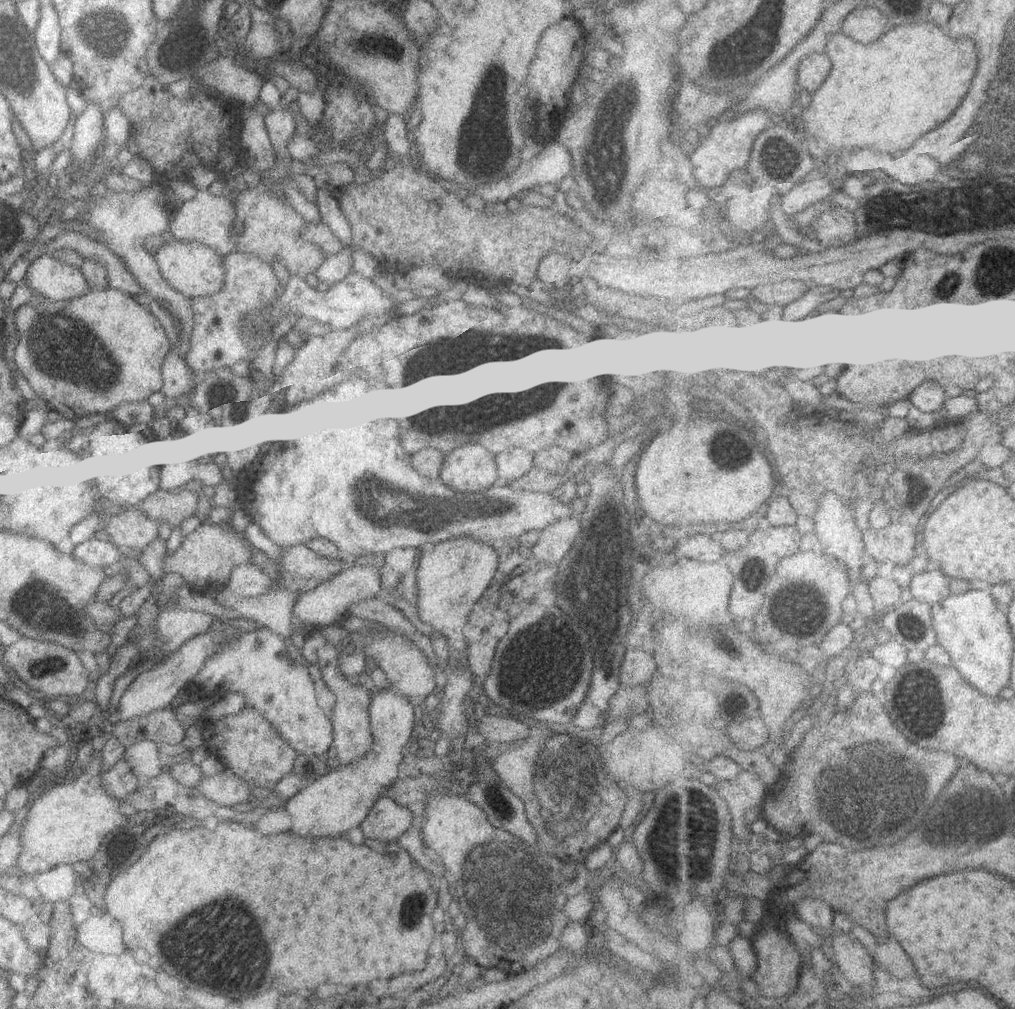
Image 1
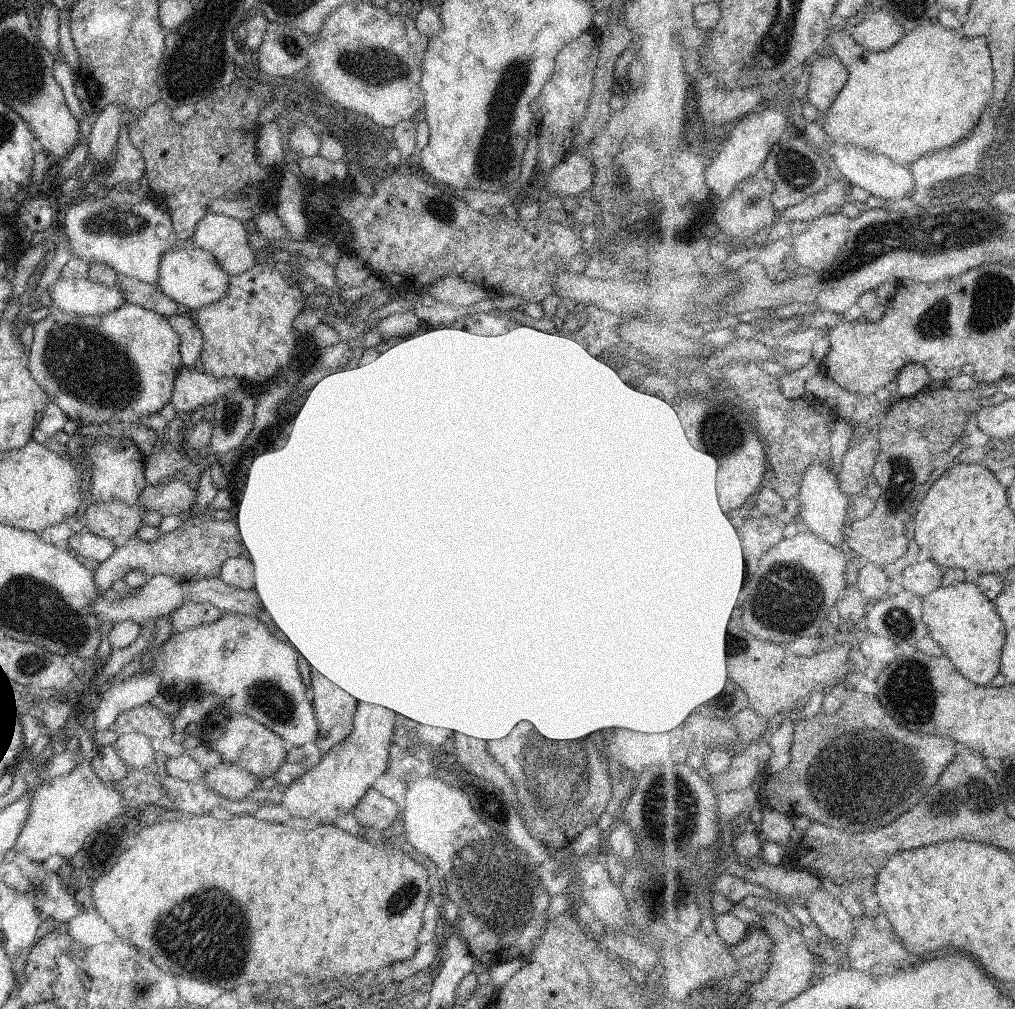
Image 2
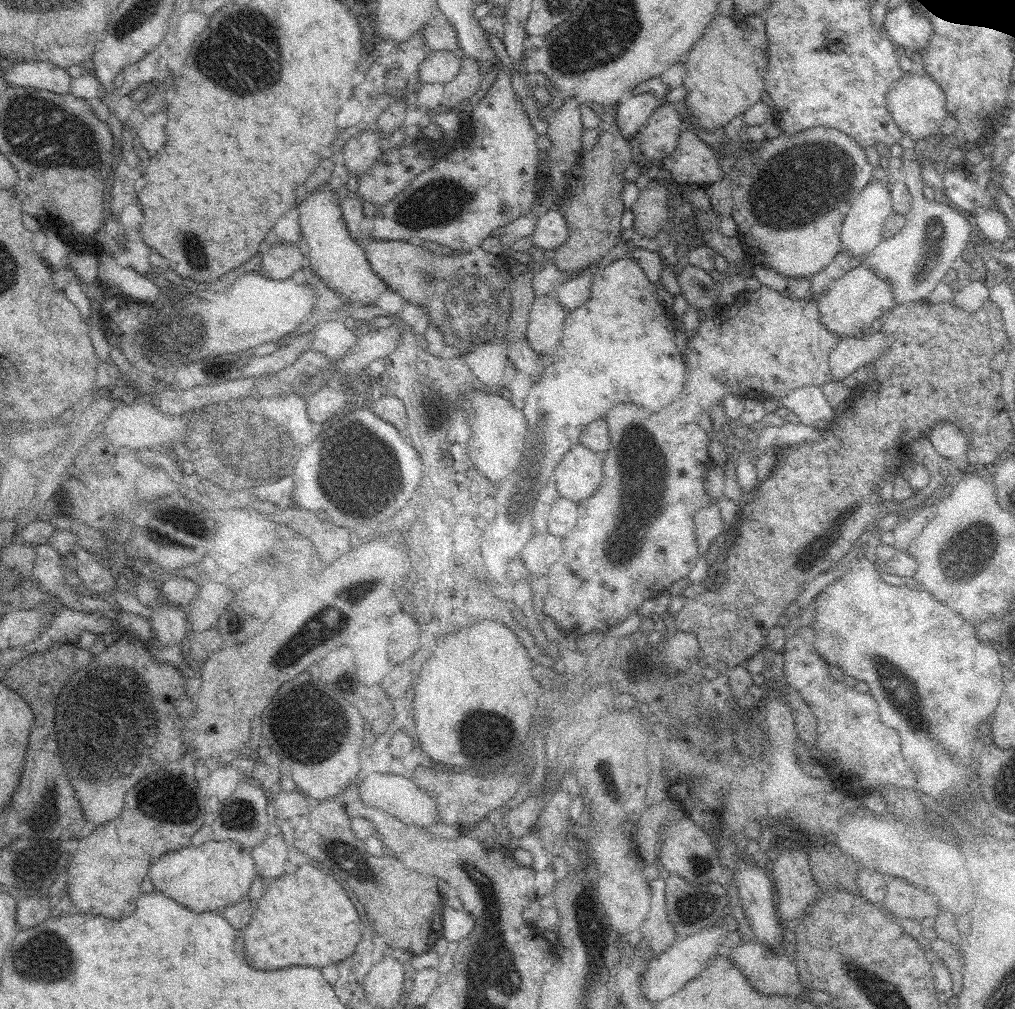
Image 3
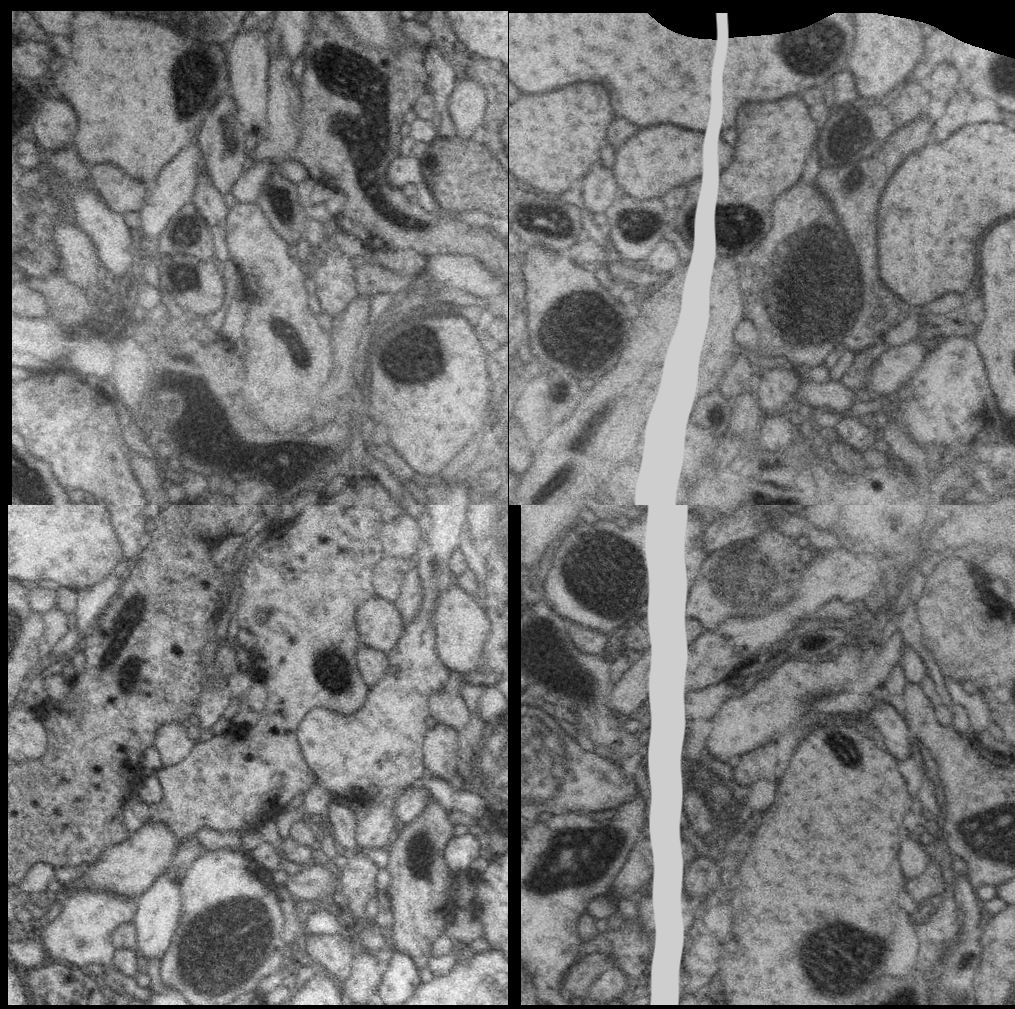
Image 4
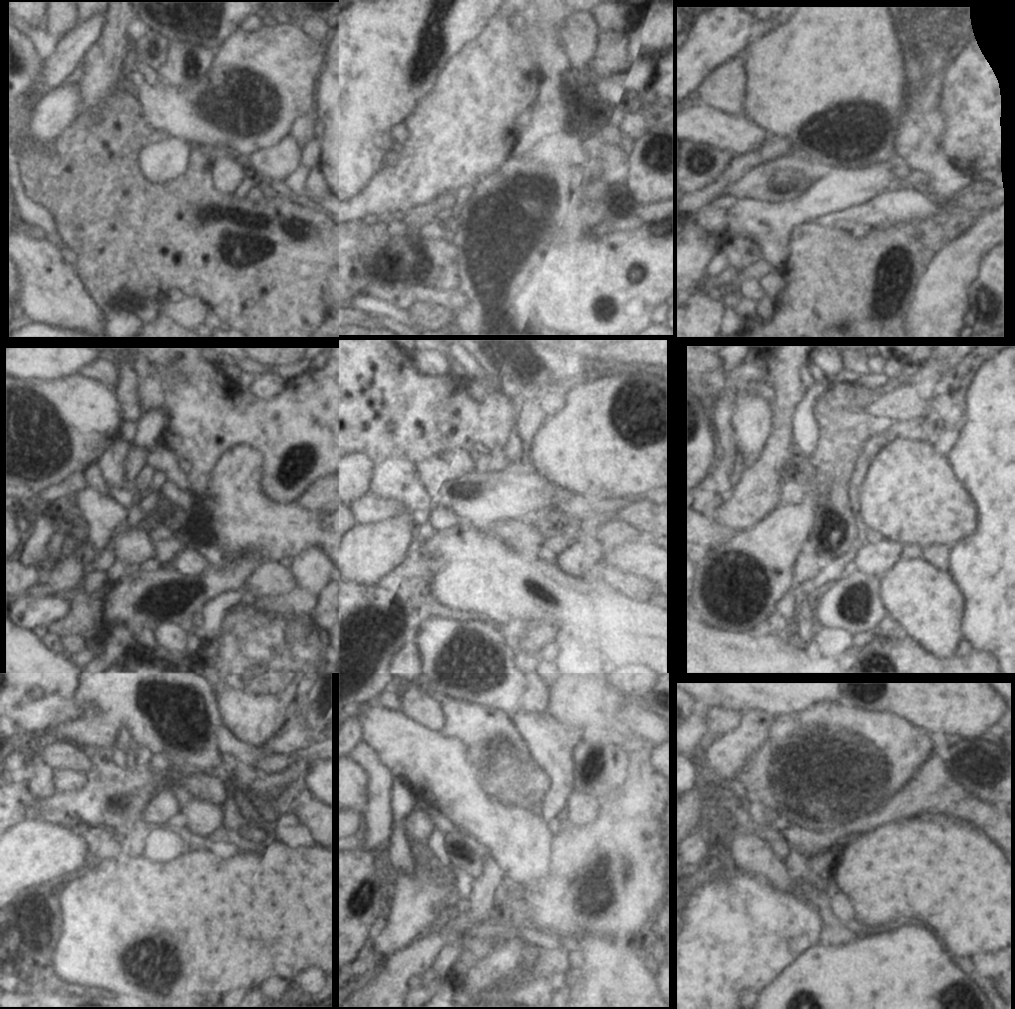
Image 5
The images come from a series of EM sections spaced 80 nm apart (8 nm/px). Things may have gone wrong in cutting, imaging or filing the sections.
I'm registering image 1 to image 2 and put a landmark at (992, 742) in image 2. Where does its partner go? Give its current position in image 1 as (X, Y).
(1006, 757)

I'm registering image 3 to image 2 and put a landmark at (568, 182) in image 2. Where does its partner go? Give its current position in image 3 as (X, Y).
(777, 692)

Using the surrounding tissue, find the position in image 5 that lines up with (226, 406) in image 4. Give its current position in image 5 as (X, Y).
(538, 256)

